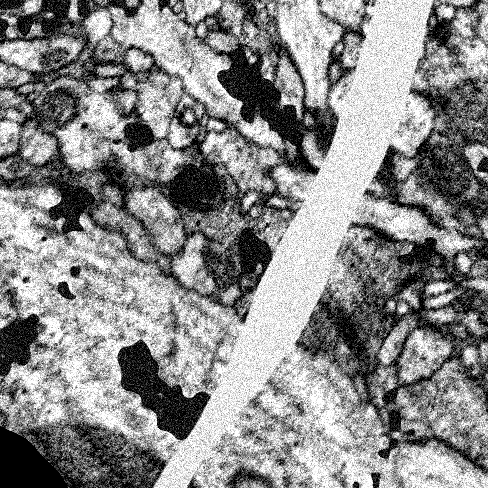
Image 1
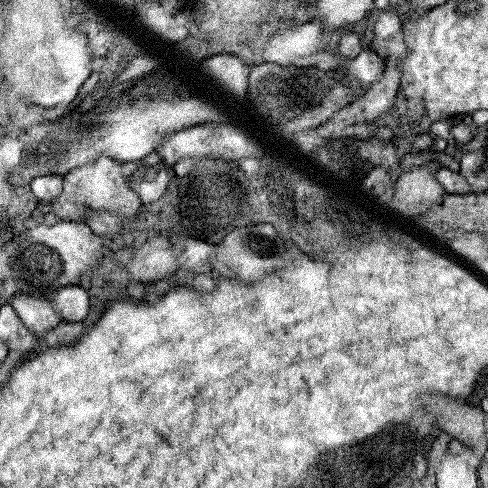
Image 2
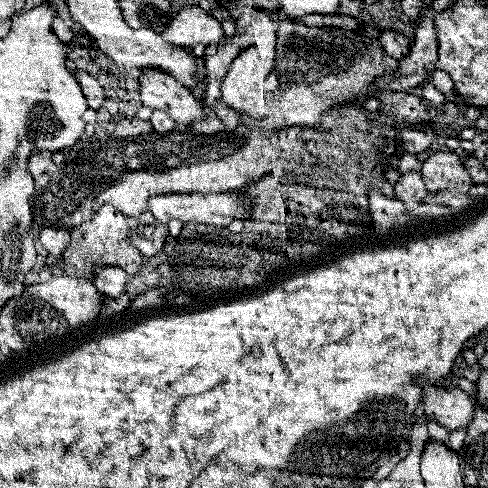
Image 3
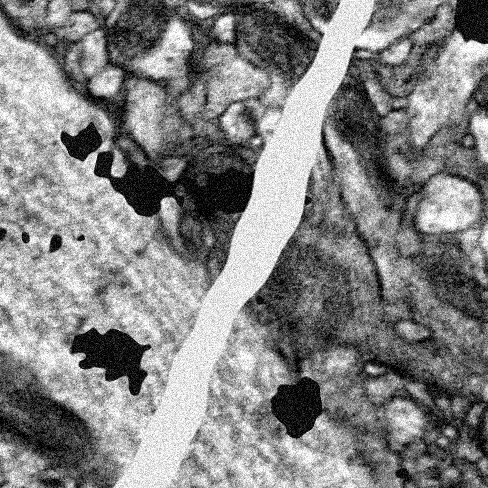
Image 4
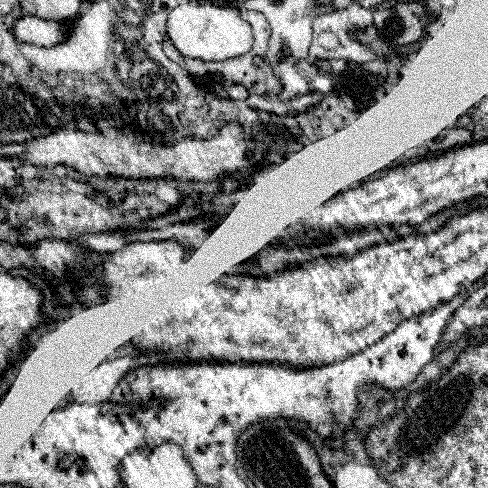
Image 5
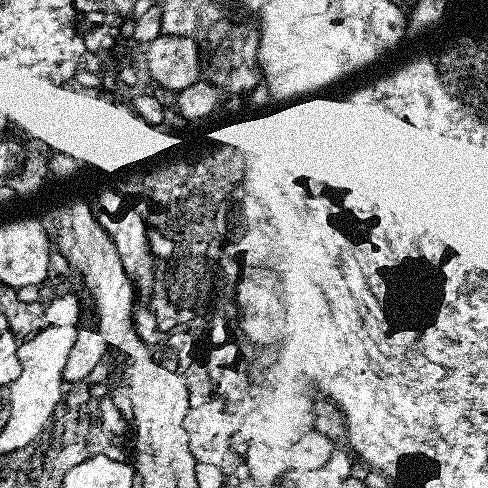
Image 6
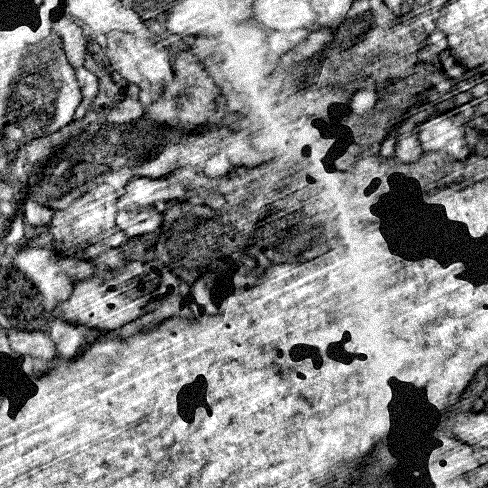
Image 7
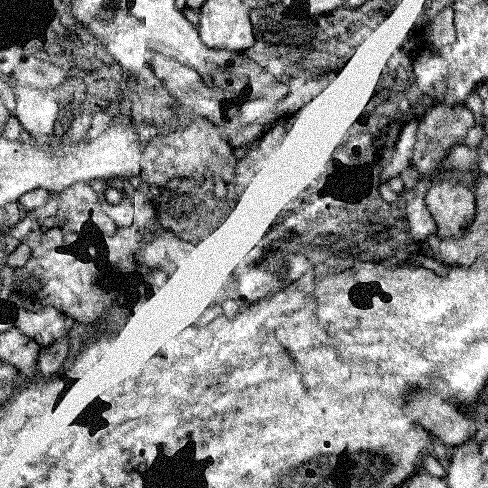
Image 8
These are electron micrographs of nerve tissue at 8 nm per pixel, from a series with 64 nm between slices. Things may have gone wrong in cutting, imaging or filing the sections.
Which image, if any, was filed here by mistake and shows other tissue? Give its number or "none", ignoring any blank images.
5

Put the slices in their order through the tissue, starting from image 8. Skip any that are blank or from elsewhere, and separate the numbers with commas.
8, 1, 6, 2, 3, 4, 7

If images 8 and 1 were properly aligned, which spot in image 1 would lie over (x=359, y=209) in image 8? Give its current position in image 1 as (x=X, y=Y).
(x=362, y=306)

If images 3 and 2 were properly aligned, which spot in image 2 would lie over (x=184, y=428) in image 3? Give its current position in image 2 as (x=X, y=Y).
(x=205, y=418)

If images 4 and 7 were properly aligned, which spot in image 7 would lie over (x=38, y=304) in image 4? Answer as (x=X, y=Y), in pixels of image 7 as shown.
(x=276, y=430)

